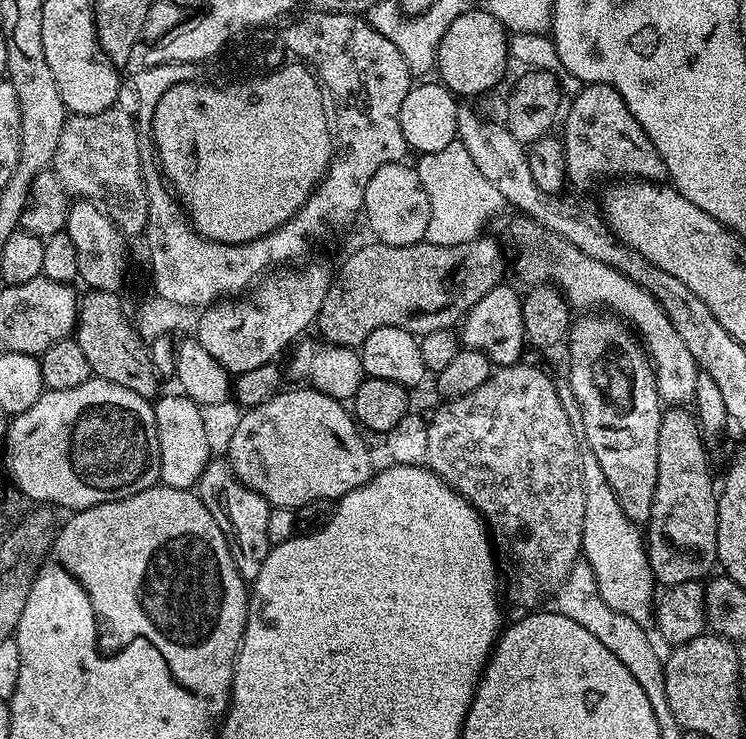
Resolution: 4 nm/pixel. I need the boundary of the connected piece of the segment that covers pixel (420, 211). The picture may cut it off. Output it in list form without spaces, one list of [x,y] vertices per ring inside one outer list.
[[[389,161],[381,164],[365,181],[362,193],[362,209],[366,212],[366,220],[373,236],[379,243],[389,245],[391,248],[413,247],[427,220],[427,197],[423,194],[417,172],[413,165],[400,164],[401,161]]]

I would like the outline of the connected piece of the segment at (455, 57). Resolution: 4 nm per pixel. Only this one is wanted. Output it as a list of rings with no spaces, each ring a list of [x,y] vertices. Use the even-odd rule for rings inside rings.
[[[483,6],[470,7],[461,15],[456,15],[451,23],[447,23],[447,29],[438,43],[435,71],[440,72],[439,79],[452,92],[480,98],[483,92],[490,91],[496,83],[499,85],[509,75],[514,64],[512,38],[513,33],[508,31],[502,18],[493,15],[492,11]]]

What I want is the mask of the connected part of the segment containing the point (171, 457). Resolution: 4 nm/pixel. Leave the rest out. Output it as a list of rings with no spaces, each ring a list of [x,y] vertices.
[[[179,394],[165,395],[155,405],[158,422],[158,442],[160,443],[160,478],[163,487],[178,490],[196,490],[204,477],[208,475],[214,462],[214,448],[208,437],[208,428],[204,425],[205,413],[199,412],[195,406]]]

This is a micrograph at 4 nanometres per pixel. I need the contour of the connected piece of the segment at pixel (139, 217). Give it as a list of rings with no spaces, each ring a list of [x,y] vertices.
[[[109,102],[94,112],[65,111],[46,170],[59,184],[69,205],[95,204],[118,234],[137,242],[147,241],[152,234],[148,211],[149,173],[144,168],[146,161],[138,150],[135,115]]]

